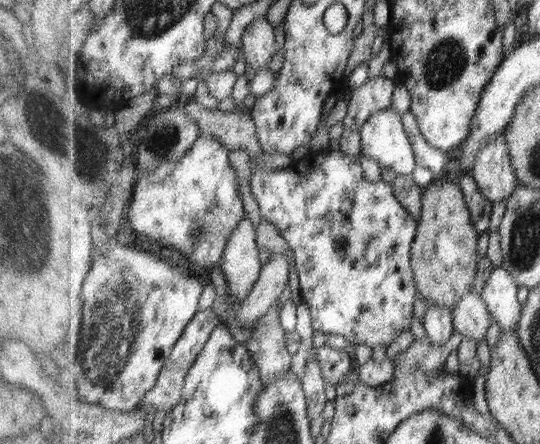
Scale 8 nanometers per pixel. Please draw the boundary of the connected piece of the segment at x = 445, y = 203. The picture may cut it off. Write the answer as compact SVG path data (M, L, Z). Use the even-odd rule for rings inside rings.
M440 175L425 188L418 232L412 248L417 292L429 306L423 325L433 345L447 343L456 332L452 310L474 290L475 277L478 276L480 257L477 241L480 233L475 229L474 217L460 187L454 181L447 183L444 175Z

